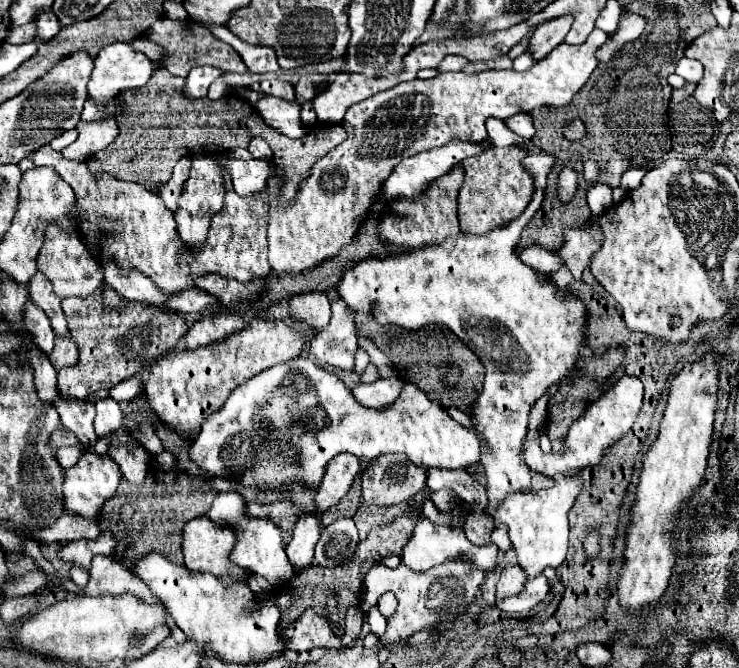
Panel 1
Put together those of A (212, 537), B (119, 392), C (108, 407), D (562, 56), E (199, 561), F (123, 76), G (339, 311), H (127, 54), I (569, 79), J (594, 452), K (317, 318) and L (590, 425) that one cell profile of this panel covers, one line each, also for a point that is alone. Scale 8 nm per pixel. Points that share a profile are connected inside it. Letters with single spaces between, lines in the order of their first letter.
A E
B
C
D I
F H
G
J L
K

